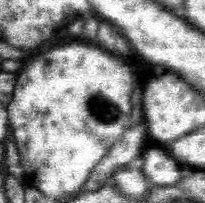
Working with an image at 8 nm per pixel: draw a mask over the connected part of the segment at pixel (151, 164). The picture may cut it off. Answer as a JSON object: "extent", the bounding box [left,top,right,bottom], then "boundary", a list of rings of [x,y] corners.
{"extent":[142,147,182,186],"boundary":[[[148,147],[142,153],[144,159],[142,171],[145,178],[149,179],[150,183],[154,183],[155,186],[176,186],[180,183],[182,177],[180,167],[168,155],[156,147]]]}

